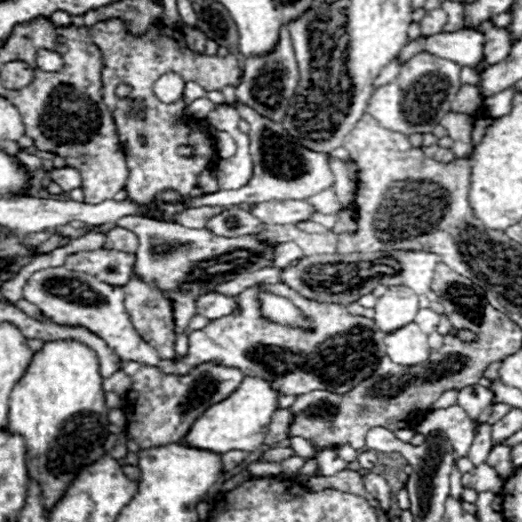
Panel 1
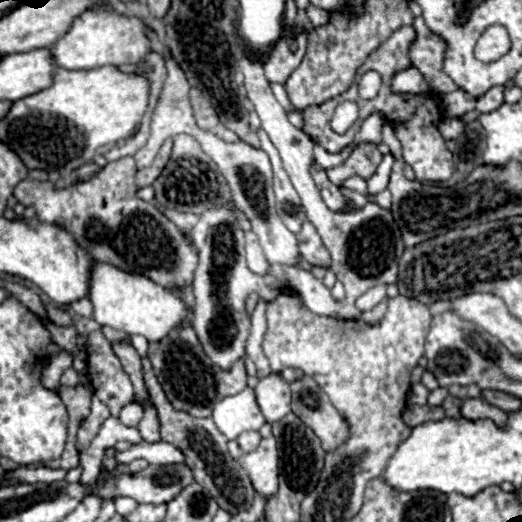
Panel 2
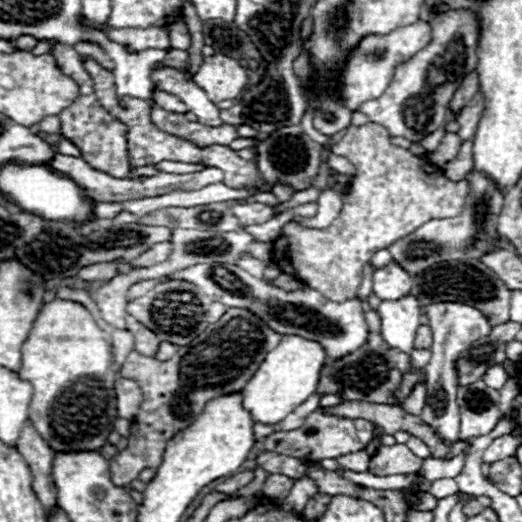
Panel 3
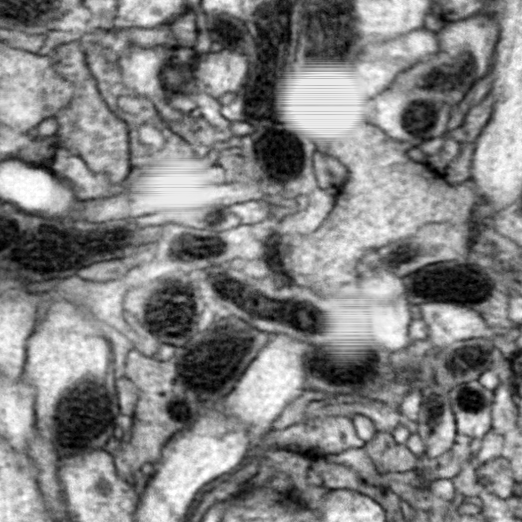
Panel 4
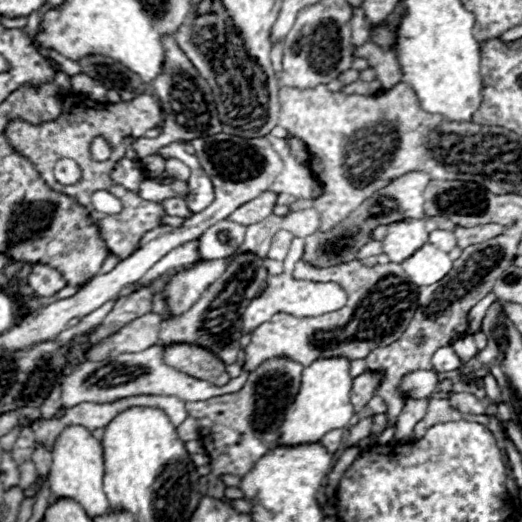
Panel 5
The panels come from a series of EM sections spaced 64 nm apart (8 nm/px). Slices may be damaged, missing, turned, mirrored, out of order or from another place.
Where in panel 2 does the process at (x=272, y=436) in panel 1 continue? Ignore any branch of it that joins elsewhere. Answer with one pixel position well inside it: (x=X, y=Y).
(x=128, y=358)

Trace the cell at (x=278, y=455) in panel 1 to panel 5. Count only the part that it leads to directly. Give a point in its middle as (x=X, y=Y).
(x=358, y=432)

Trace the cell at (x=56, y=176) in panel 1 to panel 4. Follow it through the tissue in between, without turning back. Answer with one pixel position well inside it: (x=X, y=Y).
(x=69, y=167)

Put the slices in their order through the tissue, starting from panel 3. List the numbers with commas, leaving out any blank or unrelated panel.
3, 4, 2, 5, 1

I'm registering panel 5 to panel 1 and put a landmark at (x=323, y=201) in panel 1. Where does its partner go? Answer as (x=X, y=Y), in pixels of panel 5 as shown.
(x=288, y=181)

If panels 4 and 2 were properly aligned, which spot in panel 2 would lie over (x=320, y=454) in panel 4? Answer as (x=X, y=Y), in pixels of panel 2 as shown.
(x=90, y=376)

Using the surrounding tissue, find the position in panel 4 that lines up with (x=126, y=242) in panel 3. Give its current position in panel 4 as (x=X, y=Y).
(x=124, y=242)

